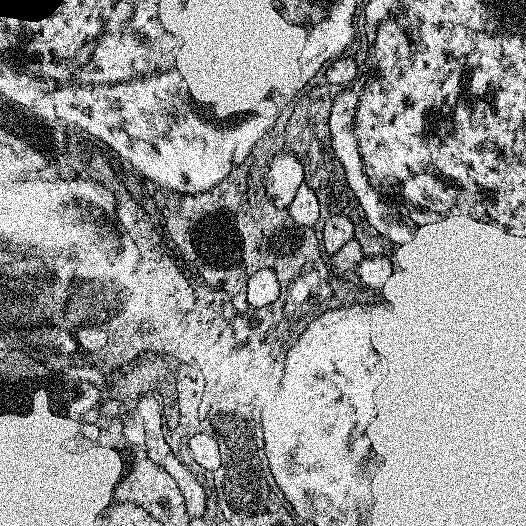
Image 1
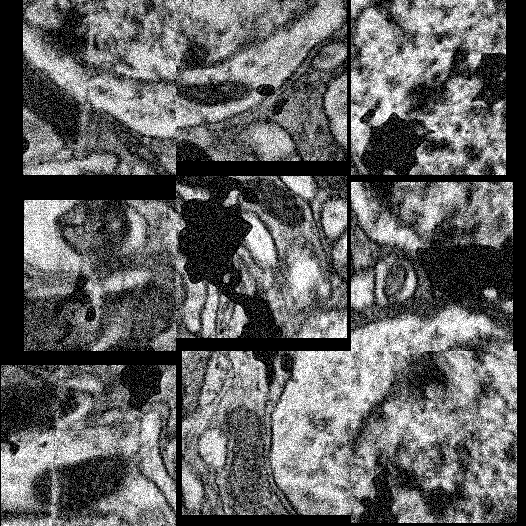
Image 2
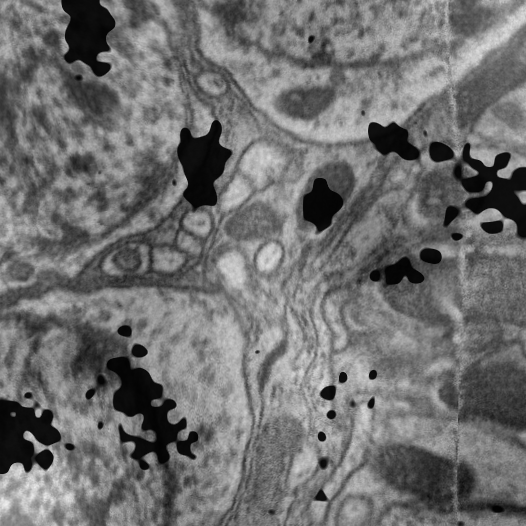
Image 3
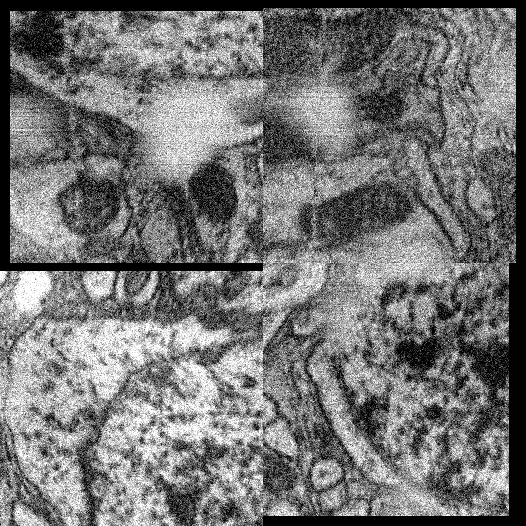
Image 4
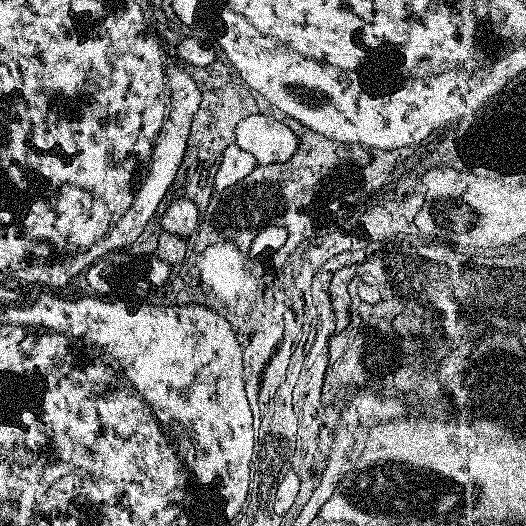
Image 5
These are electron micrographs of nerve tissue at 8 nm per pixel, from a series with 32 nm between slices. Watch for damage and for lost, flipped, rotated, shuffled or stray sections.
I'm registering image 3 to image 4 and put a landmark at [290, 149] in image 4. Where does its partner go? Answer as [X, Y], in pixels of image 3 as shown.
[487, 407]

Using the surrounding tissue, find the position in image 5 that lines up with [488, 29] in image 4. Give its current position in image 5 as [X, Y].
[290, 269]

